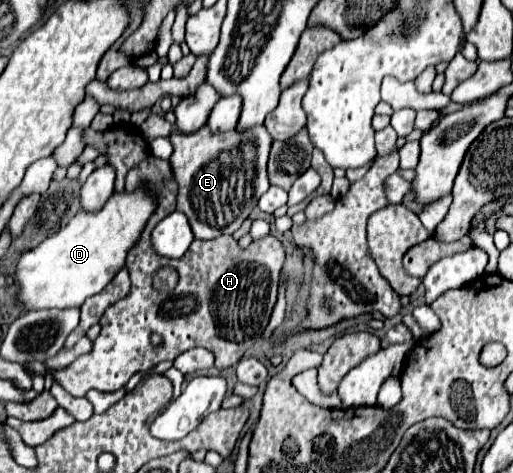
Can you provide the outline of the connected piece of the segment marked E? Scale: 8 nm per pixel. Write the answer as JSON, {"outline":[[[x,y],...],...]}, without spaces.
{"outline":[[[204,125],[196,133],[172,131],[170,141],[174,147],[170,163],[174,179],[180,185],[176,209],[188,217],[196,239],[210,241],[220,235],[232,235],[270,187],[266,175],[270,133],[264,125],[226,133],[212,133]]]}

